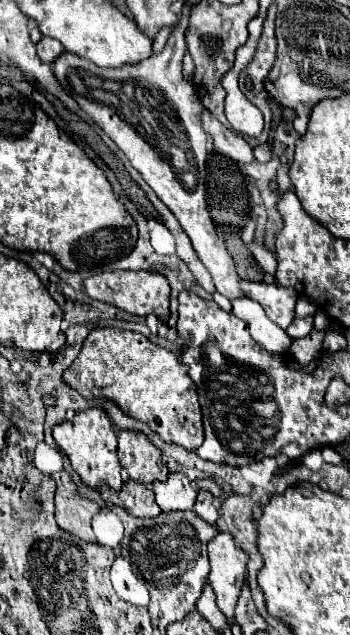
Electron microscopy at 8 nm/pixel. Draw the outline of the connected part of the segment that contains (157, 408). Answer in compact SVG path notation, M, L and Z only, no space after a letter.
M94 328L62 378L82 398L100 398L118 404L124 414L148 424L168 444L196 450L204 440L204 434L200 434L200 402L186 366L178 364L176 354L154 346L138 332Z

